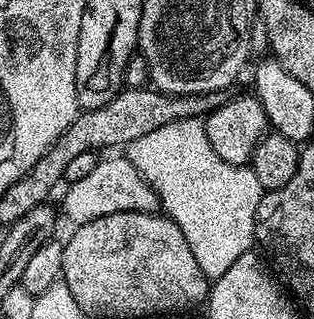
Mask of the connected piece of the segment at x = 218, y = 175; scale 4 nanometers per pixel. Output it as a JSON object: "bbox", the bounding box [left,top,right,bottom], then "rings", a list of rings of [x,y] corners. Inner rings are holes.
{"bbox":[123,119,263,281],"rings":[[[184,119],[163,125],[163,129],[154,129],[144,137],[128,143],[123,155],[153,186],[160,210],[176,221],[179,229],[183,229],[183,237],[187,237],[187,245],[191,245],[191,253],[195,253],[199,269],[203,269],[210,281],[223,277],[223,273],[227,273],[227,269],[231,269],[231,265],[235,265],[235,261],[254,246],[255,213],[263,194],[259,177],[255,177],[252,166],[231,165],[219,157],[219,153],[211,149],[211,141],[207,141],[201,119]]]}

